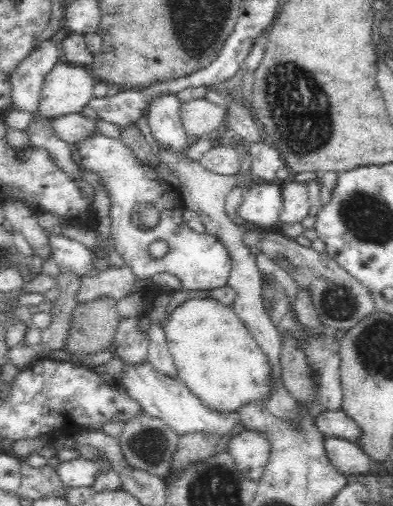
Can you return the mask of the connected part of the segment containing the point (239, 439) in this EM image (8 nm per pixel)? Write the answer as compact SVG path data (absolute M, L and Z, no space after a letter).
M245 428L230 439L227 448L238 469L258 481L270 460L270 439L262 431Z

